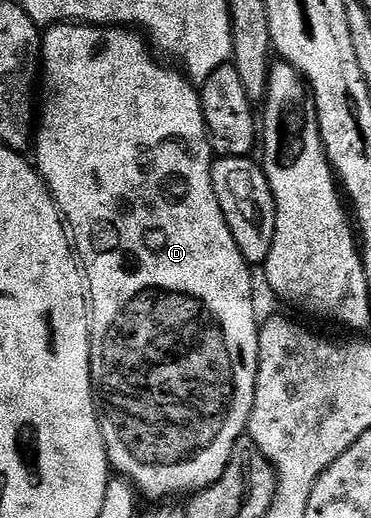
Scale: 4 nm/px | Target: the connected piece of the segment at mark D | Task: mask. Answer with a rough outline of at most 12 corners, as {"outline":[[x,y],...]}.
{"outline":[[42,38],[33,161],[89,282],[107,462],[221,479],[261,328],[200,90]]}

